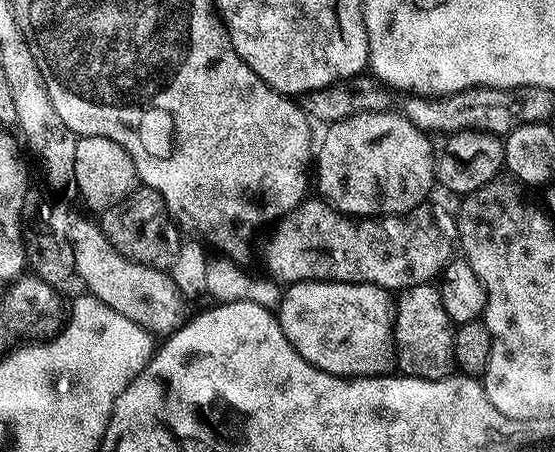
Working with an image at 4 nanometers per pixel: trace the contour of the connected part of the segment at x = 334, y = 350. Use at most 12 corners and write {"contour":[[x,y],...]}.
{"contour":[[300,281],[276,319],[311,368],[385,376],[395,301],[380,286]]}

